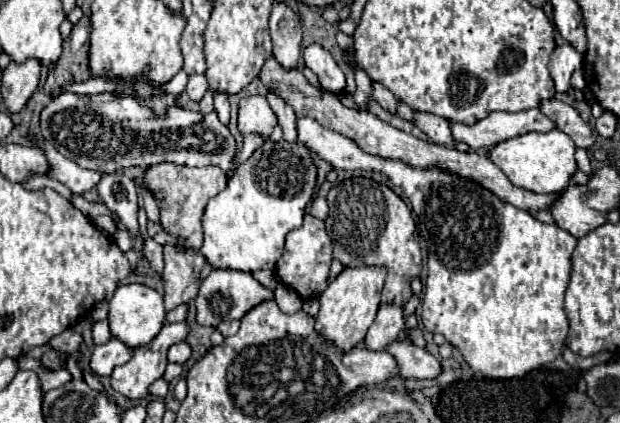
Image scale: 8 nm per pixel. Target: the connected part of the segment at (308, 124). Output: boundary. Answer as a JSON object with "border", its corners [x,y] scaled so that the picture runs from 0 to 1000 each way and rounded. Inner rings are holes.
{"border":[[[484,277],[481,281],[481,333],[487,343],[494,343],[503,362],[516,366],[539,400],[555,400],[555,404],[571,404],[571,400],[606,404],[606,409],[623,414],[639,442],[652,447],[655,466],[665,480],[668,504],[674,508],[677,556],[684,560],[687,579],[690,579],[690,660],[687,660],[687,683],[684,683],[684,707],[681,707],[681,764],[684,764],[684,773],[690,783],[713,787],[723,811],[729,811],[735,825],[742,825],[761,877],[768,877],[768,882],[774,882],[781,891],[790,891],[790,896],[829,896],[829,891],[845,891],[848,882],[855,882],[855,877],[861,877],[861,872],[887,858],[887,853],[894,853],[906,835],[910,801],[916,792],[916,749],[913,749],[913,735],[910,735],[910,693],[913,693],[913,678],[919,669],[919,641],[923,641],[919,608],[923,608],[923,593],[926,593],[929,570],[932,570],[929,560],[923,560],[916,546],[903,541],[900,532],[871,527],[852,499],[842,499],[842,494],[835,494],[835,489],[829,489],[829,485],[803,470],[797,456],[790,456],[787,447],[781,447],[774,433],[748,423],[748,418],[742,418],[735,409],[719,404],[719,400],[710,400],[710,395],[677,400],[677,395],[665,395],[665,390],[658,390],[658,385],[652,385],[645,376],[619,376],[619,371],[610,371],[610,366],[597,366],[597,362],[584,357],[558,319],[548,319],[548,314],[542,314],[535,305],[526,305],[526,300],[519,300],[513,286],[506,286],[500,277]]]}

